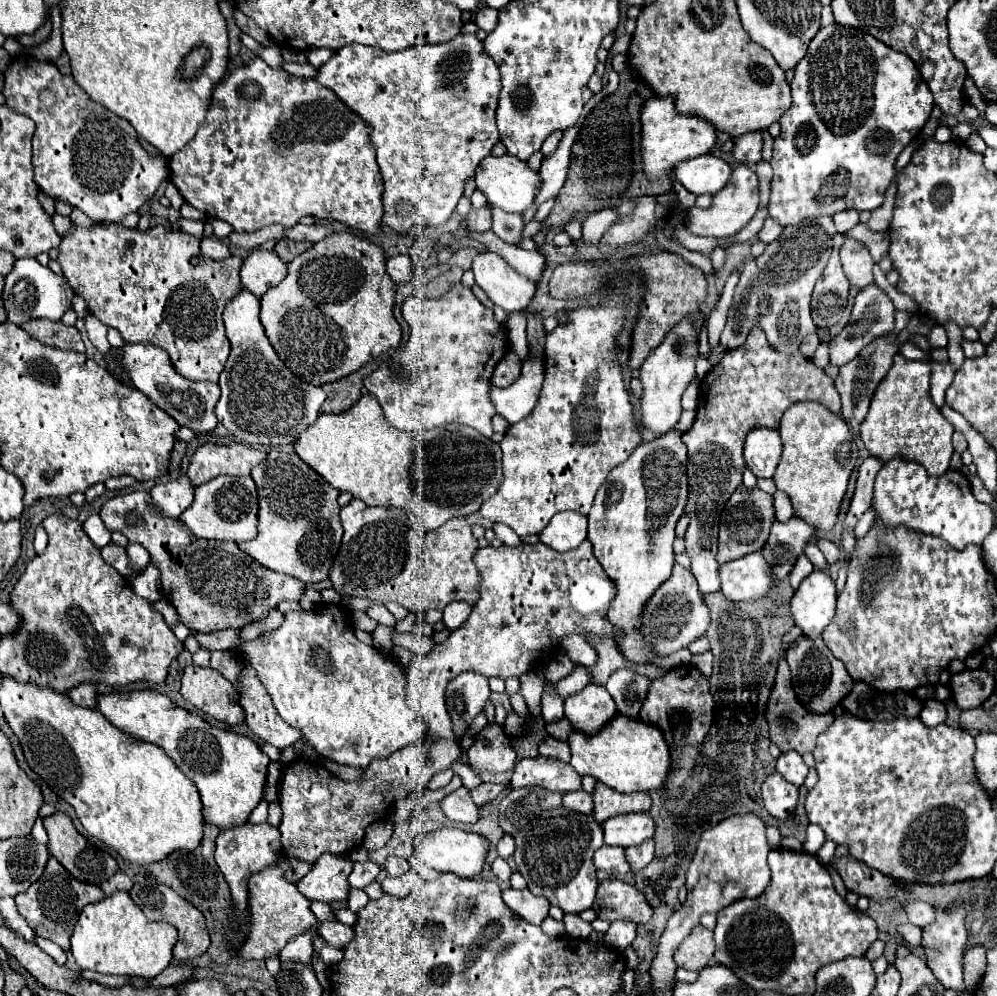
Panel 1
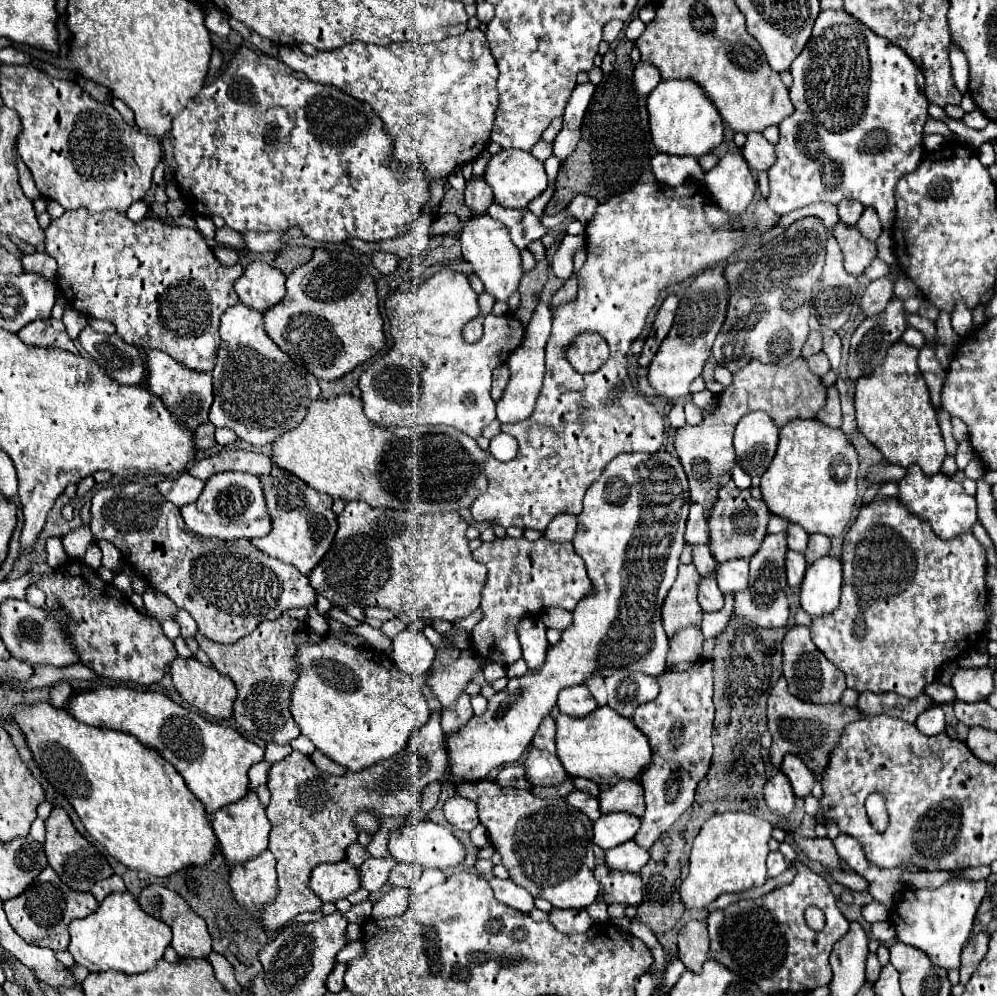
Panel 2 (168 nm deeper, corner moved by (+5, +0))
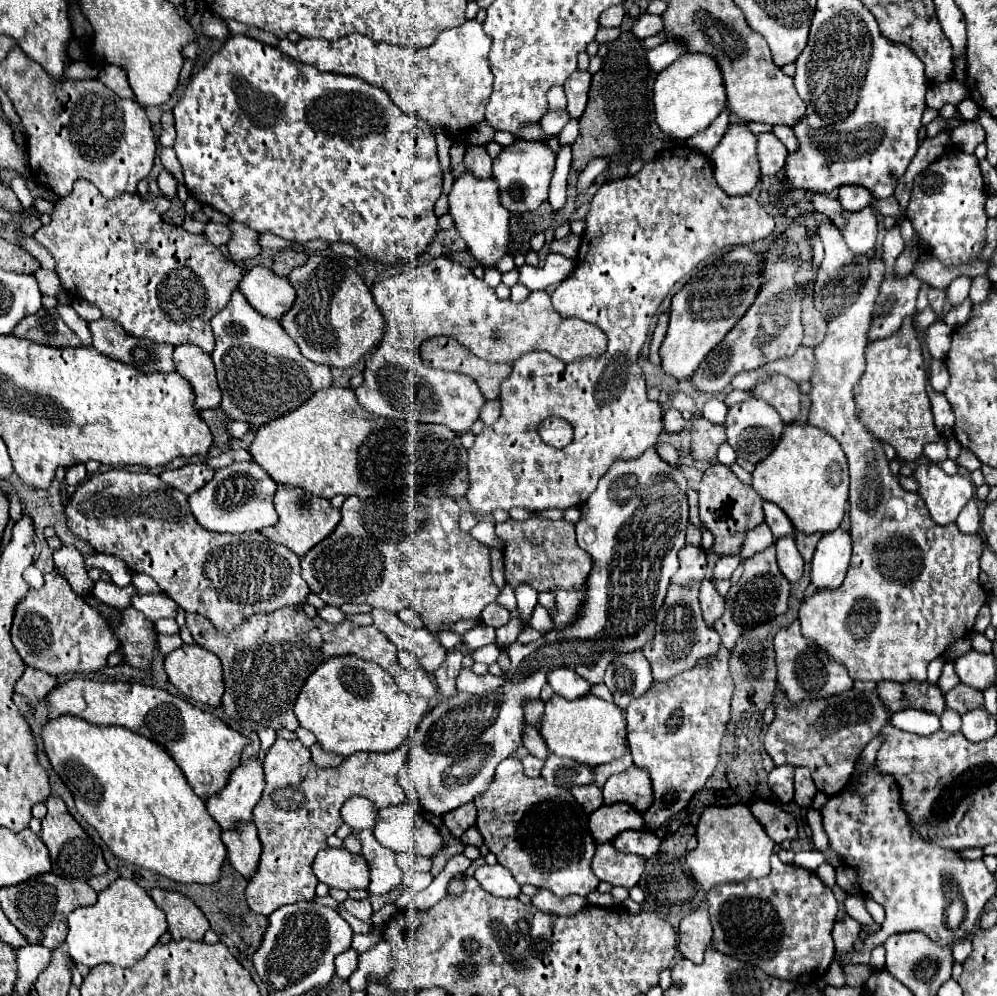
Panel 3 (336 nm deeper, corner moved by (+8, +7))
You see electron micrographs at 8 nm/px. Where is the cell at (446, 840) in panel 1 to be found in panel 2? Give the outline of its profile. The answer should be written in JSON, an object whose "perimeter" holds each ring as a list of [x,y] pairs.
{"perimeter":[[[409,817],[407,823],[393,831],[389,837],[389,853],[397,861],[407,861],[413,865],[421,867],[437,867],[437,869],[447,869],[447,867],[459,867],[465,861],[465,847],[463,843],[443,825],[437,825],[427,819],[417,819]]]}

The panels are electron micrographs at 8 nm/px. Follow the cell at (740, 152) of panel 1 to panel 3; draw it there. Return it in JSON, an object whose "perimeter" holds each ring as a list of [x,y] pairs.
{"perimeter":[[[758,134],[758,160],[760,160],[760,172],[764,176],[778,174],[784,168],[784,162],[788,158],[786,146],[772,134]]]}

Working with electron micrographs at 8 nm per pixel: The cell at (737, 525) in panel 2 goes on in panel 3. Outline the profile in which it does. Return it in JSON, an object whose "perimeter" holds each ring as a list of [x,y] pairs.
{"perimeter":[[[712,464],[704,470],[698,494],[700,494],[700,520],[714,536],[714,552],[720,556],[738,554],[746,532],[764,522],[762,498],[756,494],[756,490],[752,490],[750,484],[740,482],[732,474],[732,470],[724,464]]]}

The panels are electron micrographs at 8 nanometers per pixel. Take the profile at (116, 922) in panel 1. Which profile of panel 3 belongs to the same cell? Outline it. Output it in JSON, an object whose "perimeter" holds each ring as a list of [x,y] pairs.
{"perimeter":[[[118,878],[98,894],[94,906],[76,908],[68,916],[68,952],[74,962],[94,968],[98,964],[134,966],[148,950],[158,944],[158,938],[166,932],[166,914],[154,904],[150,894],[130,878]]]}

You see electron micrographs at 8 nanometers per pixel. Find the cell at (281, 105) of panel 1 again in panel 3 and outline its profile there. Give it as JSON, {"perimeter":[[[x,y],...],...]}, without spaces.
{"perimeter":[[[230,36],[222,44],[222,48],[212,54],[208,64],[200,72],[192,74],[182,98],[174,106],[174,116],[176,116],[176,134],[178,134],[174,142],[174,152],[182,164],[188,192],[200,204],[212,206],[214,210],[226,214],[230,220],[242,222],[256,232],[272,232],[276,236],[294,242],[308,242],[308,240],[346,242],[362,250],[364,258],[382,264],[396,262],[396,260],[416,260],[420,254],[426,252],[428,244],[434,240],[438,232],[434,204],[442,194],[444,174],[436,152],[434,128],[424,118],[396,108],[396,104],[390,100],[390,96],[384,90],[364,82],[358,76],[320,72],[310,64],[296,62],[294,58],[290,58],[288,54],[284,54],[274,46],[256,42],[248,36]]]}

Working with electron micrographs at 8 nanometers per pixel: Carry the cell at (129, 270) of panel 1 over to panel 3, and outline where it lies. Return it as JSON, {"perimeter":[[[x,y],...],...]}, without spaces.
{"perimeter":[[[80,180],[76,182],[74,186],[74,192],[70,196],[64,196],[56,206],[54,206],[54,212],[52,212],[52,222],[48,226],[42,226],[34,238],[50,250],[50,254],[54,256],[56,260],[56,272],[60,276],[60,282],[62,286],[66,288],[66,292],[72,296],[72,298],[86,298],[88,302],[96,304],[104,318],[108,320],[114,320],[118,322],[124,330],[128,330],[132,336],[138,336],[138,338],[148,338],[148,340],[154,340],[154,342],[166,342],[166,344],[172,344],[172,346],[180,346],[180,344],[196,344],[200,346],[204,352],[212,352],[214,350],[214,334],[212,334],[212,328],[210,328],[210,318],[222,310],[228,302],[230,302],[230,296],[234,292],[234,288],[238,286],[238,282],[242,280],[242,270],[222,254],[220,248],[212,246],[210,242],[204,242],[204,236],[202,234],[190,234],[186,232],[182,226],[174,226],[174,224],[168,224],[162,220],[162,214],[158,212],[154,200],[142,200],[138,194],[118,194],[116,198],[108,200],[104,198],[96,186],[92,186],[92,182],[88,180]]]}

